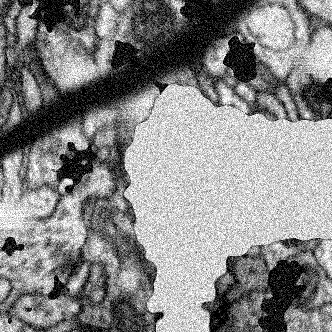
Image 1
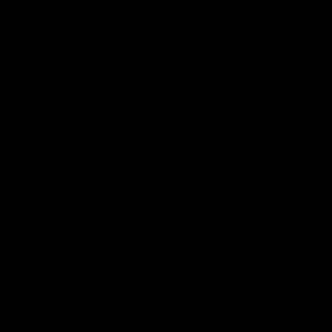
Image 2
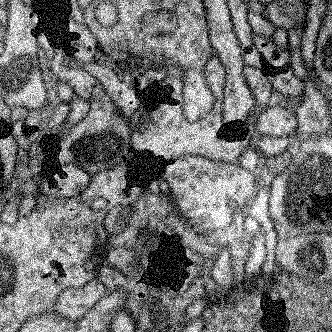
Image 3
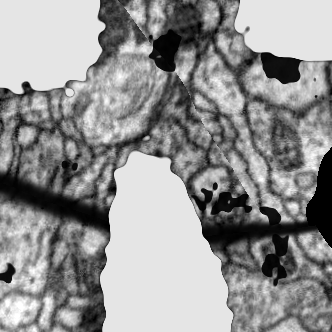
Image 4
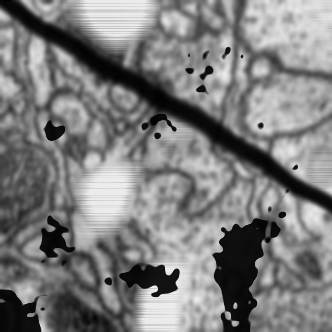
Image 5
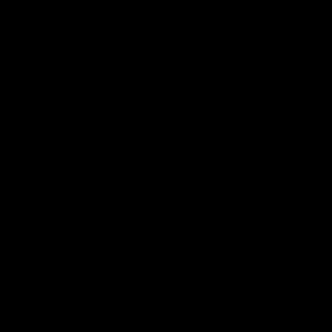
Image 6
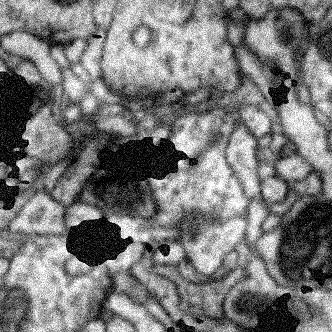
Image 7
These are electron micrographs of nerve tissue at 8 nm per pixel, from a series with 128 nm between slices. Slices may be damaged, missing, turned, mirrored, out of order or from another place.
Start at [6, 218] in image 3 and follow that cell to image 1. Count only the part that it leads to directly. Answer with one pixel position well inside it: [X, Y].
[14, 191]

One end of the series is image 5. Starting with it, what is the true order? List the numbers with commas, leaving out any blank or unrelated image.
5, 4, 1, 3, 7

